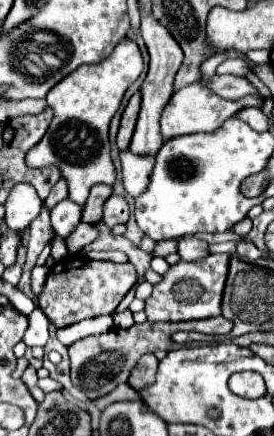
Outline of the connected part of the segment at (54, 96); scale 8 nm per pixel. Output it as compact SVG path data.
M123 39L113 53L95 65L81 65L67 79L57 83L47 93L47 105L53 109L55 119L51 121L45 137L27 153L29 167L57 165L69 185L69 199L83 205L89 189L95 183L115 183L115 167L109 157L109 121L121 105L123 93L143 71L143 57L135 41Z

